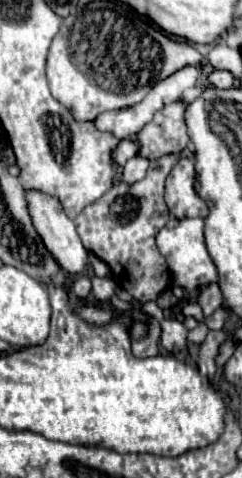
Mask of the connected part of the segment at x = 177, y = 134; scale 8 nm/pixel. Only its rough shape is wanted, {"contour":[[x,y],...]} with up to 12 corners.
{"contour":[[181,101],[135,135],[139,155],[179,155],[189,143]]}

